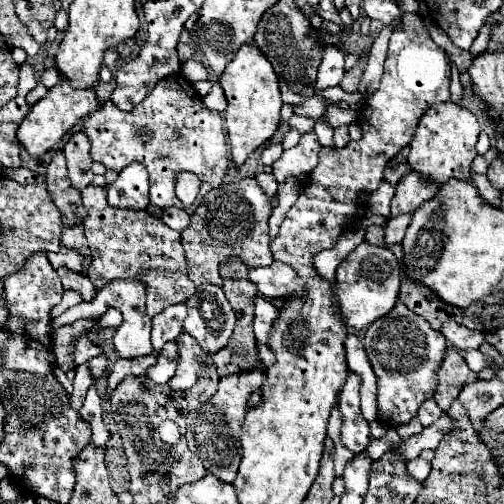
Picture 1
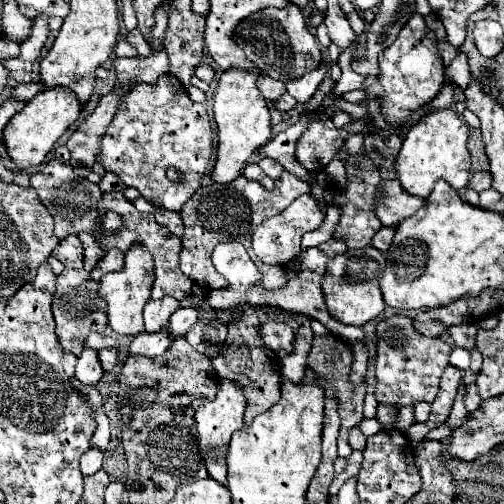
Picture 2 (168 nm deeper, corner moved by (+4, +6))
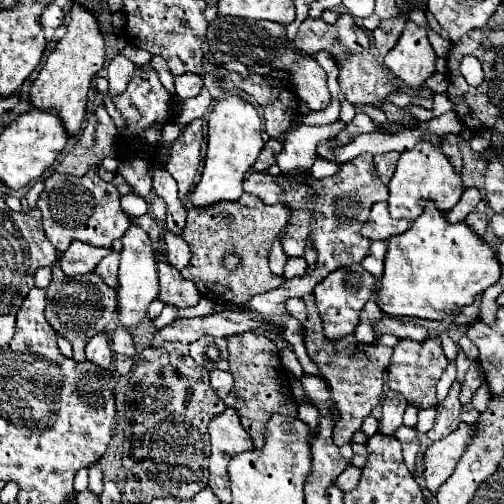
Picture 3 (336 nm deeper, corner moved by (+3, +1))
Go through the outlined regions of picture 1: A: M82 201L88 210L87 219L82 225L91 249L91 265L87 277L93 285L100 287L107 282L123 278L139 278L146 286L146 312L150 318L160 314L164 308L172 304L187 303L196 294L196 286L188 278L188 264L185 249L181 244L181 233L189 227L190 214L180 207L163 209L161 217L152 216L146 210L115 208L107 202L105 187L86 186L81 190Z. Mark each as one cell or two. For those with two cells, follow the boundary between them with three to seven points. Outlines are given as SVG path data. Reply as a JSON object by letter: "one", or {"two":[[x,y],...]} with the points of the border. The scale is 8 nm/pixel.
{"A":{"two":[[161,217],[172,229],[180,233]]}}

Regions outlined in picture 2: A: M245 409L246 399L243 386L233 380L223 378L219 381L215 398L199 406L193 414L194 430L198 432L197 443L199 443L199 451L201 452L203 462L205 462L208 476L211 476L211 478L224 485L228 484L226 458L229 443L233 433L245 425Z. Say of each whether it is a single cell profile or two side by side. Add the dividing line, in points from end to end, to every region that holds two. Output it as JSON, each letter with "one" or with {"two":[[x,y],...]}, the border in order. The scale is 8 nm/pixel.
{"A":"one"}

